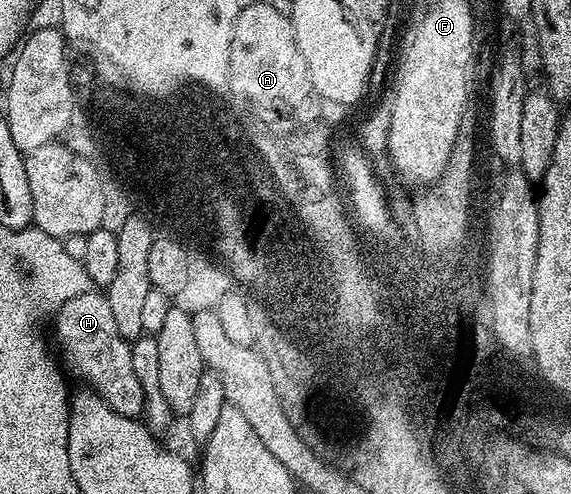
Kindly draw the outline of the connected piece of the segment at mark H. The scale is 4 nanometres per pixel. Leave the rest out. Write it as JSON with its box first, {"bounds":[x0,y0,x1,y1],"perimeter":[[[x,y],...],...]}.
{"bounds":[55,290,145,417],"perimeter":[[[90,290],[87,294],[79,294],[62,304],[55,313],[57,320],[57,340],[61,343],[61,352],[65,355],[64,367],[74,372],[93,391],[98,392],[102,398],[115,410],[124,416],[140,417],[145,411],[145,391],[141,389],[139,378],[135,374],[133,365],[133,350],[130,341],[119,334],[119,326],[115,326],[115,317],[111,314],[111,302],[108,295],[101,296],[97,290]]]}

